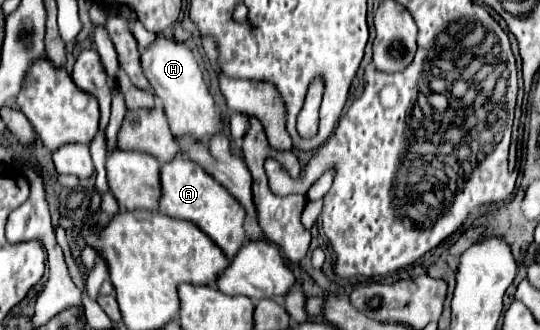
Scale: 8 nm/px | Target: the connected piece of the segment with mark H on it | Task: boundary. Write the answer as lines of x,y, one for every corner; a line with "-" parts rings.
156,35
154,43
140,51
140,65
144,77
154,89
156,97
164,105
170,129
174,135
190,135
192,139
210,139
214,133
222,131
222,117
214,107
214,99
208,93
202,71
192,55
192,51
182,41
172,41
170,37

